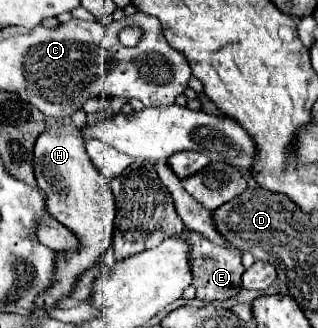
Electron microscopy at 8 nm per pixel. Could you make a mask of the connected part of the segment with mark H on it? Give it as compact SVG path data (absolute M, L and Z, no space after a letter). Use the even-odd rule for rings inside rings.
M54 122L48 124L38 136L34 146L34 176L48 198L48 214L60 224L72 228L76 236L84 240L84 248L80 248L80 252L60 254L60 280L56 280L56 288L52 288L44 300L38 300L38 308L48 308L66 296L72 290L76 278L84 270L92 268L100 260L102 252L112 244L116 210L112 190L104 176L92 168L92 160L88 160L84 150L84 138L74 124Z

